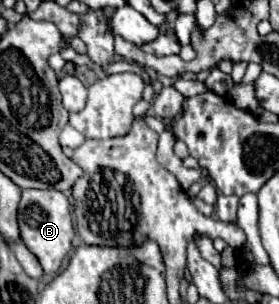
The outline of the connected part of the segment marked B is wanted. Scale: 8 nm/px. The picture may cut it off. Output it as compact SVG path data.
M23 190L17 220L25 246L39 258L43 270L57 272L63 258L71 250L71 240L75 236L67 196L57 190Z

